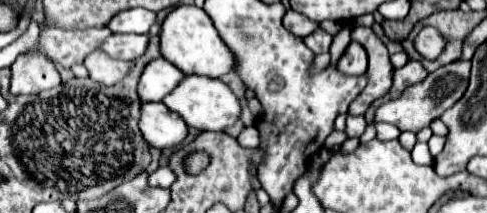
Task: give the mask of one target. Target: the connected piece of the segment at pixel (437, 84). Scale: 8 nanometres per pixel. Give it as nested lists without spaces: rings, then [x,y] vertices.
[[[461,59],[455,63],[443,65],[441,69],[429,73],[421,83],[407,87],[399,99],[387,101],[385,105],[381,105],[375,113],[375,121],[391,123],[391,125],[399,127],[401,131],[417,133],[421,127],[427,127],[433,119],[441,117],[449,107],[453,107],[463,97],[467,83],[469,83],[469,69],[471,69],[471,63],[461,61]]]

